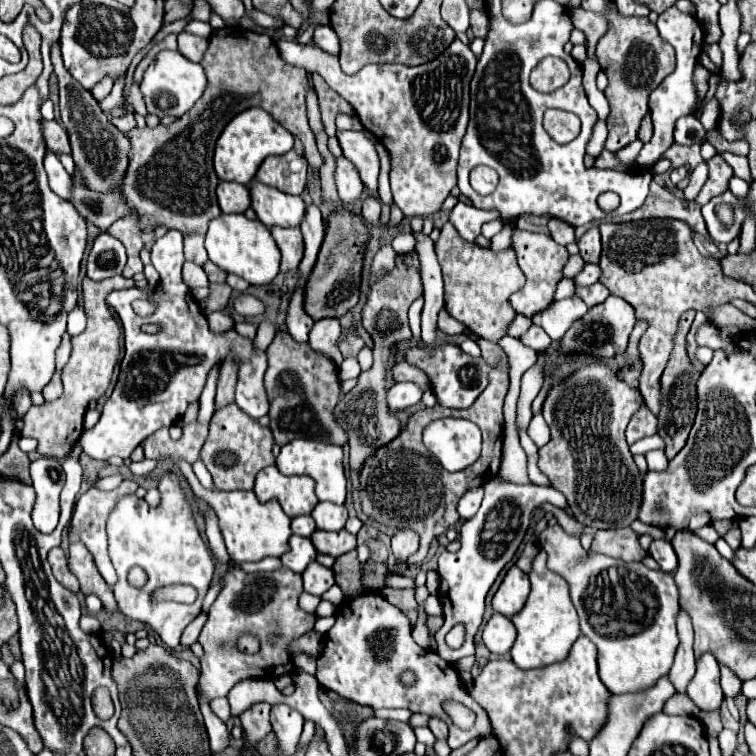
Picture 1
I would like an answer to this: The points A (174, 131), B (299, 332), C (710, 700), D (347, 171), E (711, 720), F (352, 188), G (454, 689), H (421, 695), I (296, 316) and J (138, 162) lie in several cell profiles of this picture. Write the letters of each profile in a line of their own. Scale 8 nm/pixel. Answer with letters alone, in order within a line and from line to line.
A J
B I
C
D F
E
G H

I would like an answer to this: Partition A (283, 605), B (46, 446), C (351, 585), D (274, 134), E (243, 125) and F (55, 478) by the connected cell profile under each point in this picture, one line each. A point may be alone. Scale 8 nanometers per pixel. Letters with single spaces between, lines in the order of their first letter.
A
B
C
D E
F

